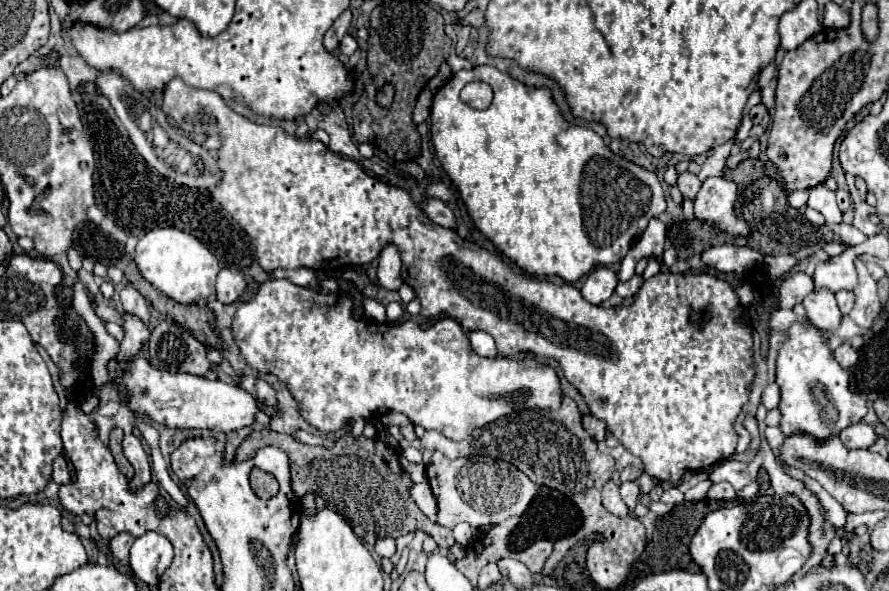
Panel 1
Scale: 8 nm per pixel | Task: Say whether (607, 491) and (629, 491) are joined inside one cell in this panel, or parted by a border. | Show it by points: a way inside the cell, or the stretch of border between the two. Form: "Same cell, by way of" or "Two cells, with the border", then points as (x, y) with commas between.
Two cells, with the border (618, 483), (619, 494), (621, 498), (624, 500), (625, 504), (628, 506), (630, 515)

